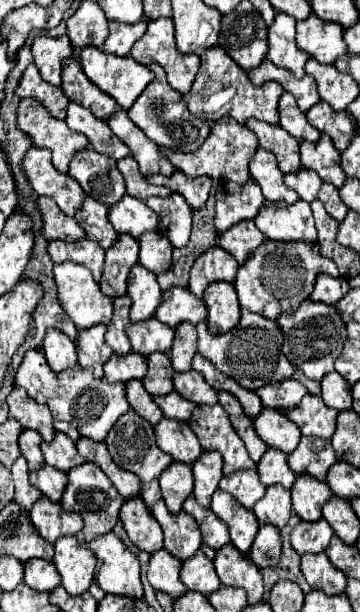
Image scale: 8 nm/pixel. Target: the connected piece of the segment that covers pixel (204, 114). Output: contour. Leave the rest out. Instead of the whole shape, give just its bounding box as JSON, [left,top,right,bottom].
[187,46,283,124]

